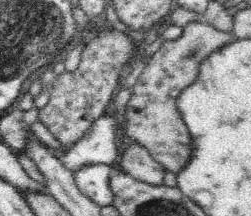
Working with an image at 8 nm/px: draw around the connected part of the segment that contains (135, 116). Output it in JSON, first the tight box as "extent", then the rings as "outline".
{"extent":[125,23,234,173],"outline":[[[190,23],[183,27],[180,37],[163,42],[142,69],[125,109],[126,136],[146,146],[165,171],[176,173],[190,153],[190,139],[176,107],[176,96],[194,81],[200,61],[212,50],[234,39],[230,32],[218,30],[212,24]]]}

